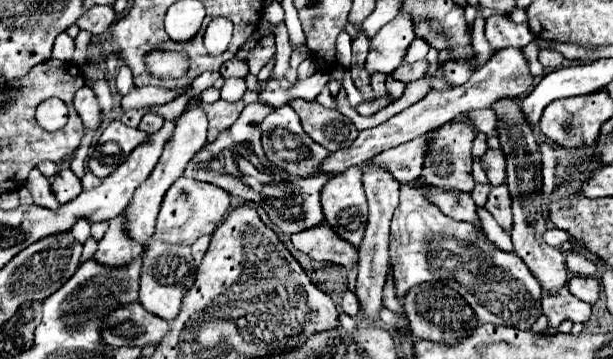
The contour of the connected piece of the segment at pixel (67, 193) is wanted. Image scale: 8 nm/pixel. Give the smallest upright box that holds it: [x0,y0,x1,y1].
[51,169,83,203]

